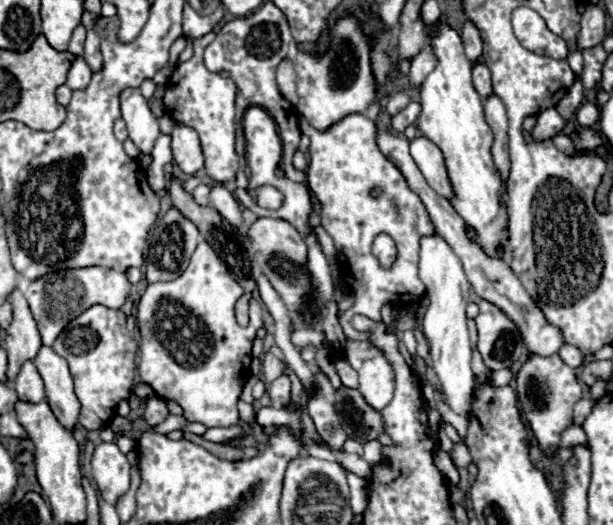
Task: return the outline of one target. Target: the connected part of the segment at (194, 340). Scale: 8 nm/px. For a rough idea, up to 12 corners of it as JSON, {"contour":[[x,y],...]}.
{"contour":[[206,241],[138,303],[138,373],[188,421],[240,423],[262,307]]}

